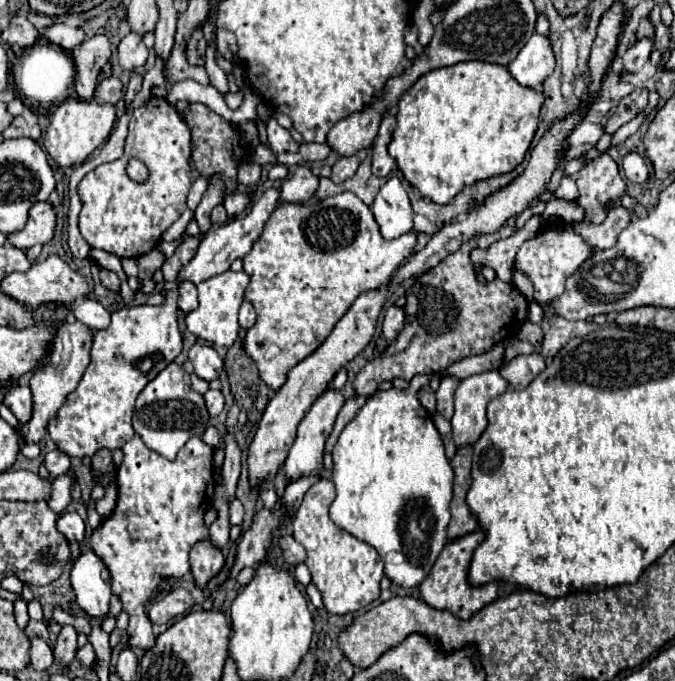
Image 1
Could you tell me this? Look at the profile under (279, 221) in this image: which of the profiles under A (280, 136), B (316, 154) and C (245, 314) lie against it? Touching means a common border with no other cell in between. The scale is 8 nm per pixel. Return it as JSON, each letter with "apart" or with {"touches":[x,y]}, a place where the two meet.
{"A":"apart","B":"apart","C":{"touches":[255,312]}}

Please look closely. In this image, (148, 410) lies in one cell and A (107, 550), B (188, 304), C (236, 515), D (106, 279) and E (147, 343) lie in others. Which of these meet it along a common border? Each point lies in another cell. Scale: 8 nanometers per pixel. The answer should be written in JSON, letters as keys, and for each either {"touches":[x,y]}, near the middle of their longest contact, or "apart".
{"A":{"touches":[159,452]},"B":"apart","C":"apart","D":"apart","E":{"touches":[141,391]}}

